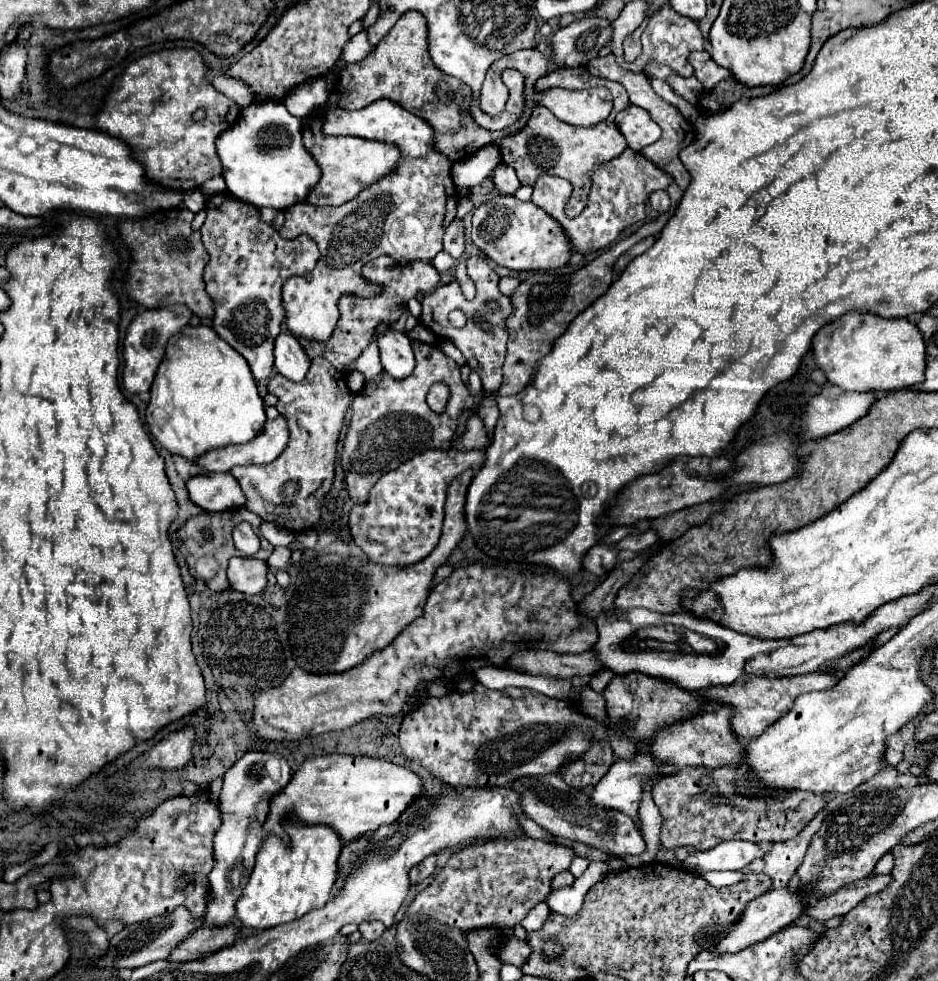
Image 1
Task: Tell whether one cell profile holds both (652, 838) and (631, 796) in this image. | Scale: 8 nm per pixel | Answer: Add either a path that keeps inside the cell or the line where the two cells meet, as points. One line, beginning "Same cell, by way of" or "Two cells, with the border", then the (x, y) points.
Two cells, with the border (643, 835), (643, 822), (639, 818), (640, 803), (643, 799), (643, 786), (645, 784), (653, 786)

